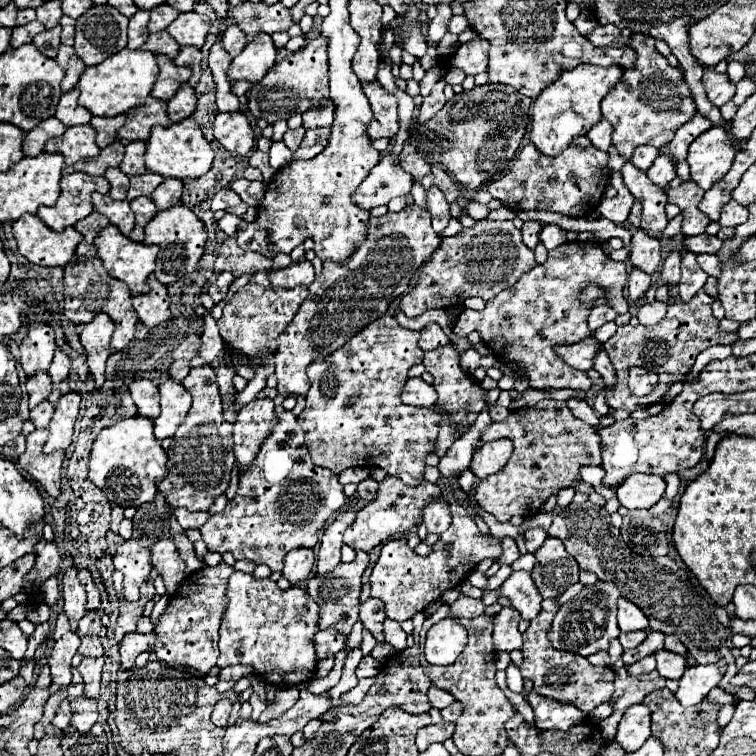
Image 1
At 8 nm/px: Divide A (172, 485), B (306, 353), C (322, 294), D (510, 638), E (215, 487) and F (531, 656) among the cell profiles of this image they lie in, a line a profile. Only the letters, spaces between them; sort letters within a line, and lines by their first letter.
A E
B C
D
F

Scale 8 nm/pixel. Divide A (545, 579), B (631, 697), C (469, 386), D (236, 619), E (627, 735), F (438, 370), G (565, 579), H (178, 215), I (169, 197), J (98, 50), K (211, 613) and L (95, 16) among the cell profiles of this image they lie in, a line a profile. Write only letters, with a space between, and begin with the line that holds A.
A G
B
C F
D
E
H
I
J L
K

